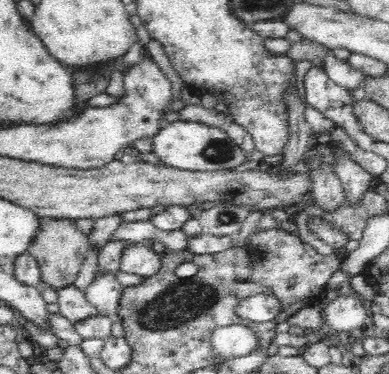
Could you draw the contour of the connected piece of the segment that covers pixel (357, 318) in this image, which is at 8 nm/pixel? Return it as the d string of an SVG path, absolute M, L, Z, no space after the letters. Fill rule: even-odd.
M339 294L323 310L326 324L339 332L361 328L370 318L365 301L358 294Z

